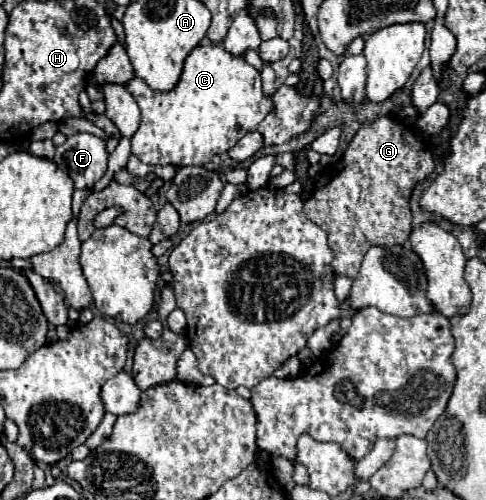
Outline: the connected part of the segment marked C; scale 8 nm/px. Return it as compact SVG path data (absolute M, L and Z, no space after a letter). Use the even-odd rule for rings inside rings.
M221 45L195 47L171 93L149 89L139 77L127 85L127 91L141 109L141 127L131 139L131 151L145 165L207 165L215 155L231 151L243 135L257 131L257 125L273 111L273 99L261 87L261 73Z

